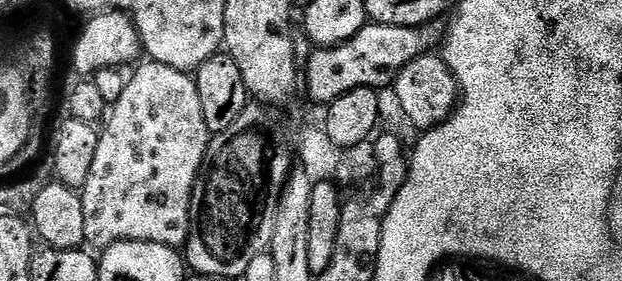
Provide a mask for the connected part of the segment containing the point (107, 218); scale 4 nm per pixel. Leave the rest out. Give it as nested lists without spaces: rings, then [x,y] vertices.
[[[152,59],[146,60],[146,62],[146,65],[138,64],[136,66],[138,69],[130,75],[129,82],[122,87],[117,102],[114,105],[112,102],[111,108],[104,118],[103,128],[100,130],[101,138],[99,139],[99,147],[95,151],[95,159],[91,163],[91,175],[87,175],[87,183],[82,185],[79,190],[81,202],[83,203],[85,245],[93,251],[104,251],[109,245],[113,245],[117,241],[151,241],[153,243],[163,243],[171,246],[172,249],[180,250],[189,237],[193,188],[197,182],[197,177],[201,174],[201,165],[205,161],[205,152],[209,149],[211,134],[207,127],[207,119],[203,119],[203,103],[199,103],[196,80],[184,69],[167,67],[163,63]]]

